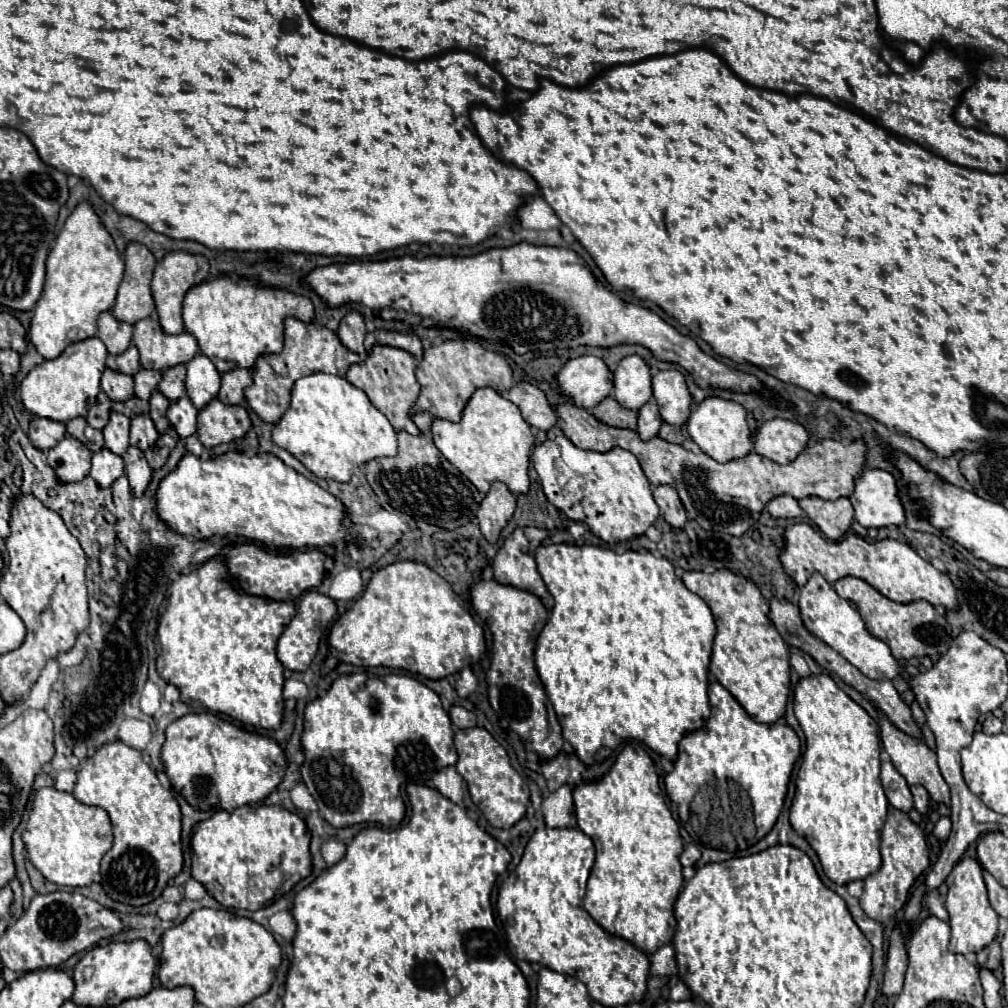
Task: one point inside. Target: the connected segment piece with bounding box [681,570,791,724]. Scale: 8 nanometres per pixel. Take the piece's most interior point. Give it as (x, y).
(750, 659)

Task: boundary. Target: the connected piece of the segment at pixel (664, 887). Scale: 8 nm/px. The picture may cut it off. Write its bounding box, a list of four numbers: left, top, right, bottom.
[573,744,683,956]

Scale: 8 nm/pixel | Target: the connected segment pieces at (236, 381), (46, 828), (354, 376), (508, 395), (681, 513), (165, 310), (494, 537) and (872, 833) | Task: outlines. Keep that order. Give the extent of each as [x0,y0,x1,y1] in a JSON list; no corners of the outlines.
[[219,370,253,406],[23,788,113,888],[345,344,419,434],[501,382,557,432],[653,486,687,528],[151,252,209,334],[477,482,515,544],[789,674,887,884]]

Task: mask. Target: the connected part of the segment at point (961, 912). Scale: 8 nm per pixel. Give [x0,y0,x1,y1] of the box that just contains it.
[945,858,997,954]

